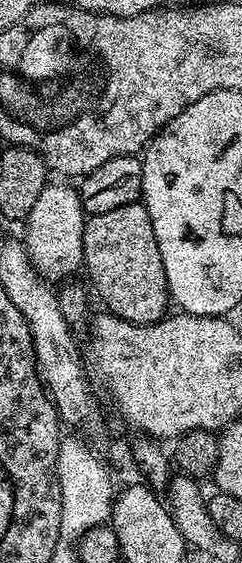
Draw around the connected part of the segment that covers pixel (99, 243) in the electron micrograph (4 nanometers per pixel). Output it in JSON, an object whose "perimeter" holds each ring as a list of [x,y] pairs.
{"perimeter":[[[139,202],[108,210],[108,214],[89,217],[84,226],[82,239],[82,263],[84,272],[90,275],[100,299],[106,303],[105,311],[119,316],[130,324],[155,324],[167,315],[166,304],[171,303],[170,291],[166,288],[164,262],[160,258],[160,246],[156,242],[156,230],[152,230],[152,218],[148,218],[146,205]]]}

